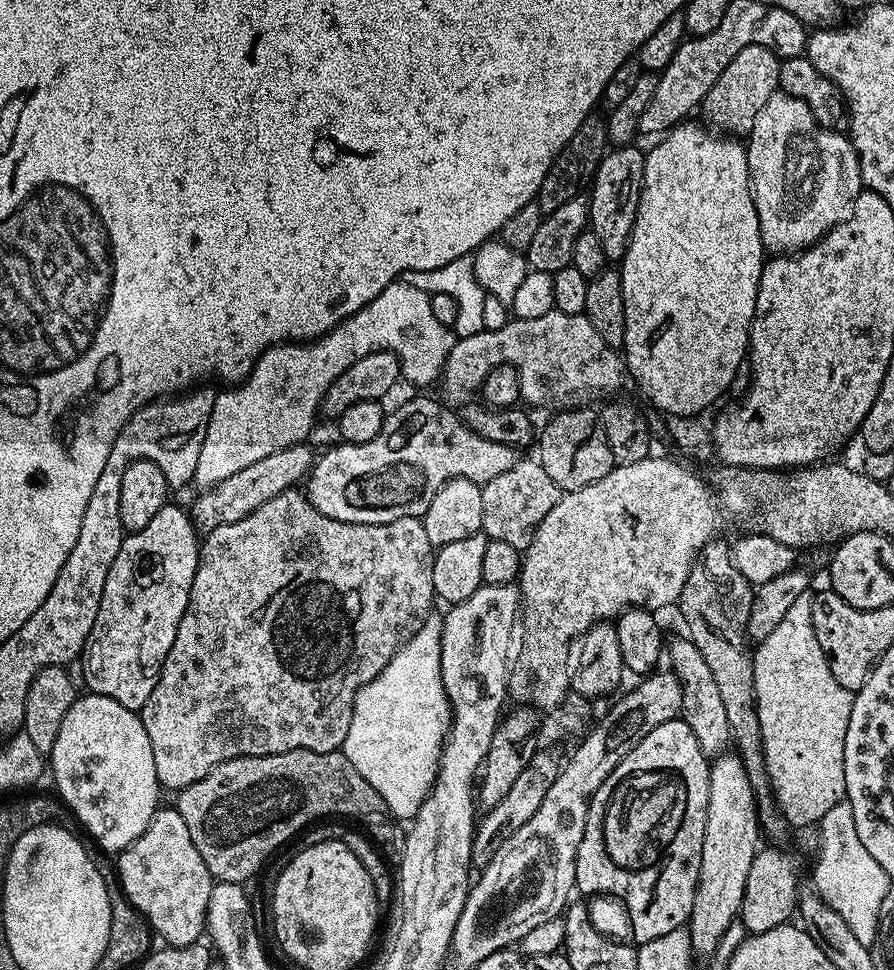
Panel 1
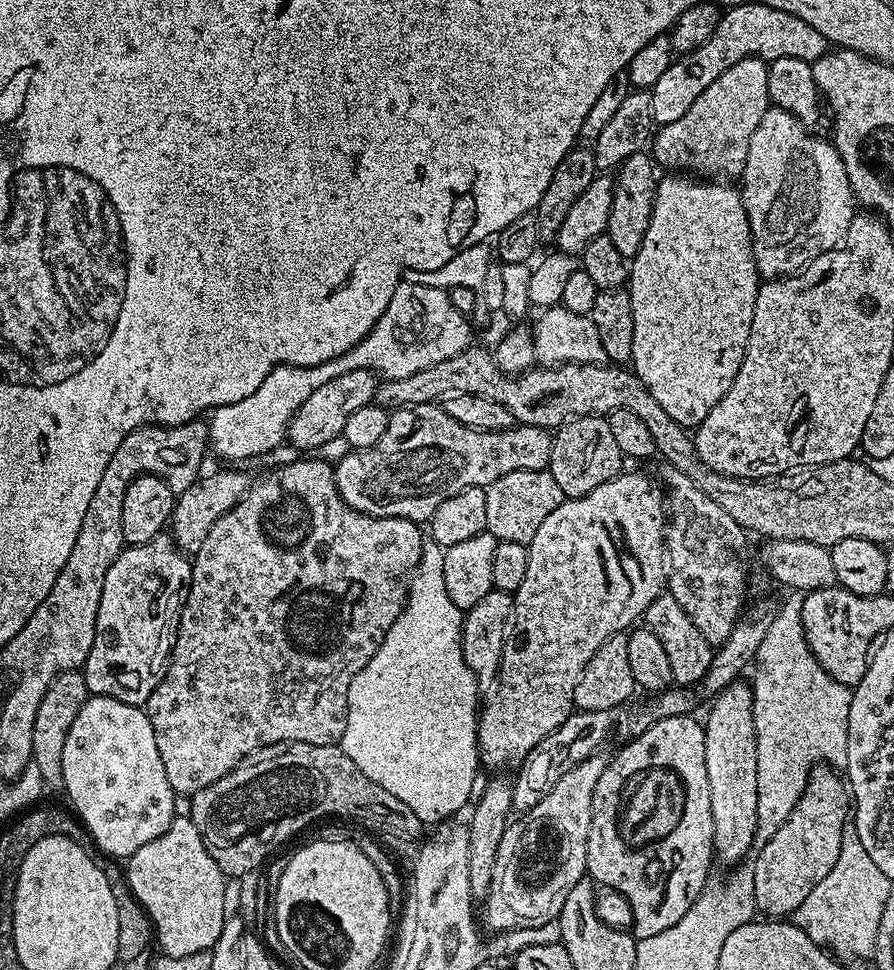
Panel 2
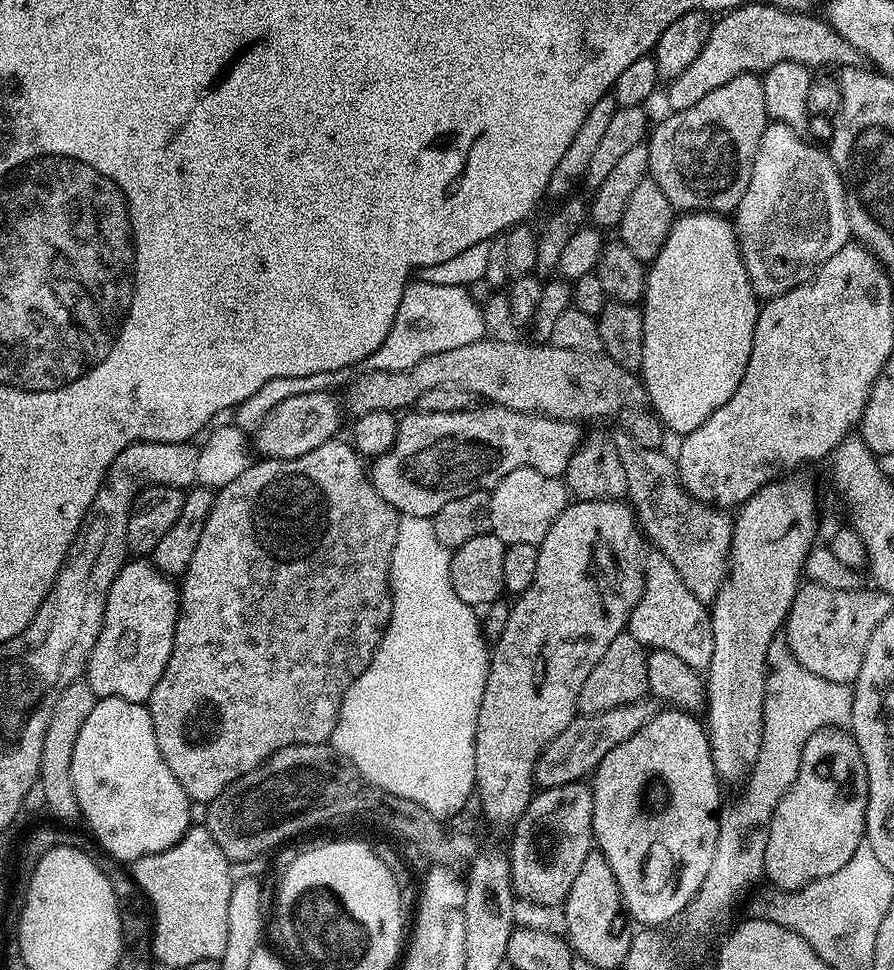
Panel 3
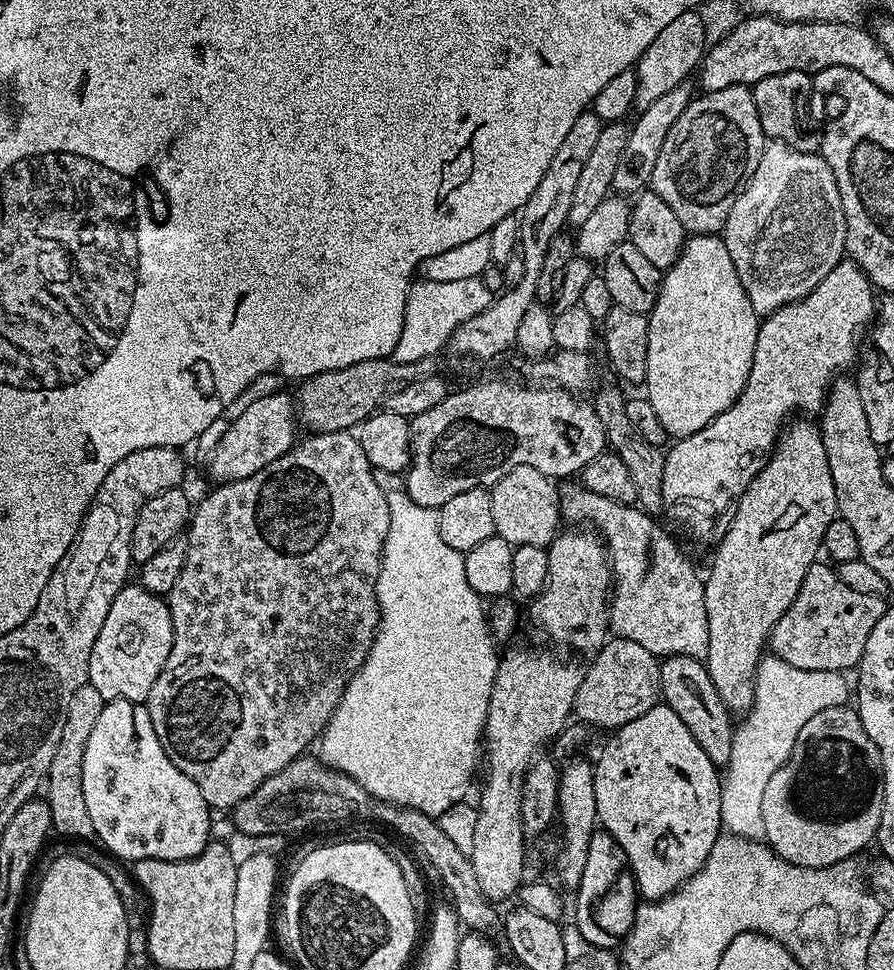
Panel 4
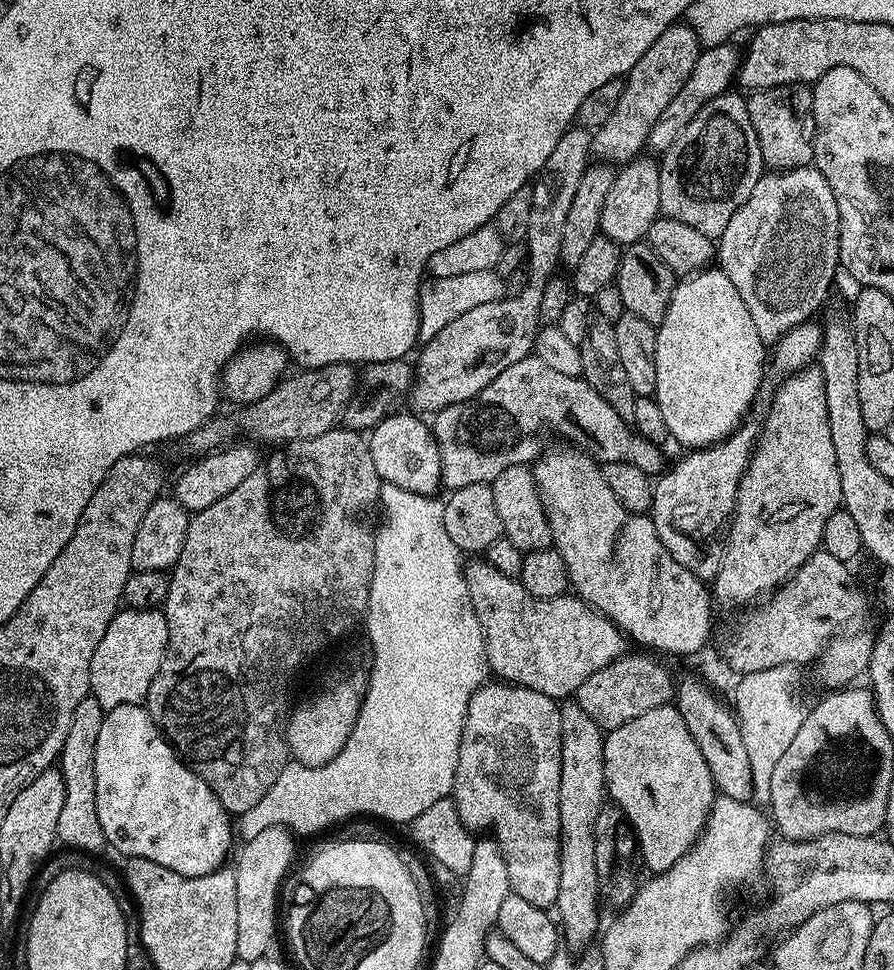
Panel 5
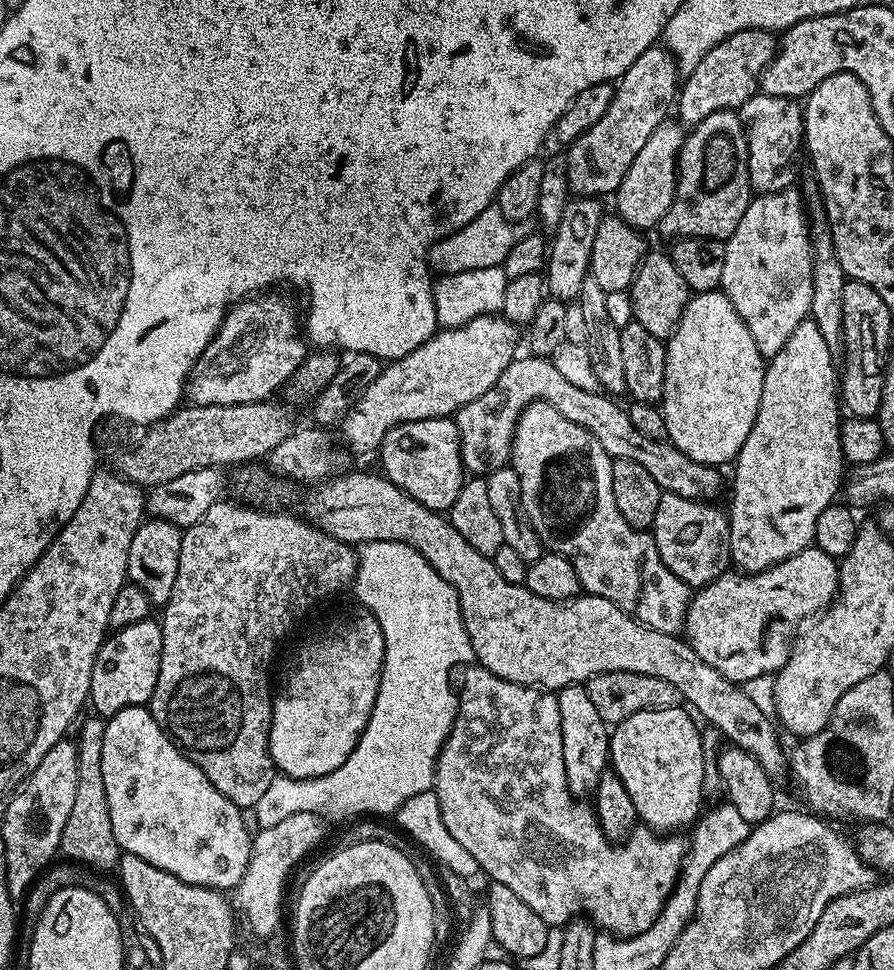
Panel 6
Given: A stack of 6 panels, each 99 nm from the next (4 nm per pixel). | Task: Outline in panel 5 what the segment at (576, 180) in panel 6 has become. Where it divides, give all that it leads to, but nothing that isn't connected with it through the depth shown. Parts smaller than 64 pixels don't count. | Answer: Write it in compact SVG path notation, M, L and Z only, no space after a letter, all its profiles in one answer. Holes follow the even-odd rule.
M677 22L662 30L650 50L646 50L646 54L642 54L642 58L638 58L623 77L624 89L614 106L614 114L610 114L610 118L592 132L591 155L597 161L612 166L623 166L637 159L641 155L640 150L645 149L652 127L662 116L662 110L670 106L670 98L674 98L674 94L682 90L686 78L690 78L690 70L694 70L694 62L701 51L701 42L688 23Z

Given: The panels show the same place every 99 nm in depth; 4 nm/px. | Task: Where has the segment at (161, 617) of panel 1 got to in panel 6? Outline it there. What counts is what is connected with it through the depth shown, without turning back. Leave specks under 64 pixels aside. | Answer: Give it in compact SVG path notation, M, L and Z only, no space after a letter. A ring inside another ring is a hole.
M149 618L115 629L96 655L90 682L91 707L96 707L93 709L107 718L118 714L118 710L147 705L158 682L158 666L161 662L162 630L155 619Z

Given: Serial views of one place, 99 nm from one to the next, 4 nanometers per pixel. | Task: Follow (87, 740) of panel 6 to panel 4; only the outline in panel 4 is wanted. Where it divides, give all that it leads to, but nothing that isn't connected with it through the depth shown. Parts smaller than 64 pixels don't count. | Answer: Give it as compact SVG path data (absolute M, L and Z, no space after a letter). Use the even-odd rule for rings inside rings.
M83 684L78 686L78 690L74 690L70 706L66 706L62 738L58 738L58 750L54 750L54 758L50 761L50 770L46 777L46 803L50 806L52 832L57 837L73 842L88 842L96 835L94 822L90 822L90 813L86 811L86 797L82 794L82 754L86 754L86 742L98 722L98 714L102 714L105 703L102 694L98 694L92 684Z

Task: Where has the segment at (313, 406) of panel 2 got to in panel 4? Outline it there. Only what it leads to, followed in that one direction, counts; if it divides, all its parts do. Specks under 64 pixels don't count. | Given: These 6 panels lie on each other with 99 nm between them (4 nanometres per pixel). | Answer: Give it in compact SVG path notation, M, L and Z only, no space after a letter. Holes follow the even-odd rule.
M268 392L257 400L252 400L236 417L218 442L216 449L207 457L208 472L216 479L217 485L229 484L250 474L258 474L270 462L282 458L297 443L298 413L291 395L284 392Z

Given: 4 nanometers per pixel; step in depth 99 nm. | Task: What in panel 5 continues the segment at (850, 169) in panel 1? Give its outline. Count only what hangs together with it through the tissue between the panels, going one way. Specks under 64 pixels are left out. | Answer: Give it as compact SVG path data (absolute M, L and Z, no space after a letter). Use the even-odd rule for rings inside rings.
M815 166L772 170L761 175L750 198L746 198L734 218L730 218L726 230L718 237L718 264L734 284L734 290L738 290L742 302L746 302L754 330L758 330L758 338L762 338L765 345L775 345L787 332L813 319L812 311L827 294L832 274L838 270L839 237L840 219L834 194Z

